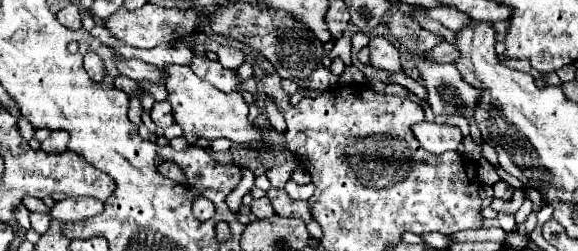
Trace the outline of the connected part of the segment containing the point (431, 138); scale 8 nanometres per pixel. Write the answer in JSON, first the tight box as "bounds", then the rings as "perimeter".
{"bounds":[413,122,463,154],"perimeter":[[[419,122],[413,126],[413,134],[419,144],[431,154],[443,154],[447,150],[457,150],[463,136],[457,126],[451,124],[435,124],[435,122]]]}

